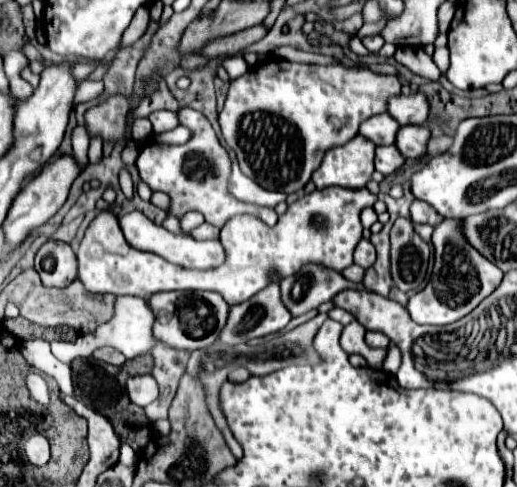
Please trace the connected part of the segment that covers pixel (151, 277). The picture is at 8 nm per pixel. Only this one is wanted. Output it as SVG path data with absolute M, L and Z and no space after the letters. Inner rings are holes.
M331 186L305 194L289 210L279 216L279 222L269 228L257 216L237 214L225 222L221 228L221 244L225 246L227 260L213 270L187 270L167 262L165 258L139 252L127 244L119 228L117 216L111 212L99 212L95 220L85 230L85 236L77 250L79 260L79 280L93 294L131 294L139 298L149 298L163 290L209 290L225 298L229 306L249 300L253 294L269 284L269 270L275 268L281 278L297 274L305 264L321 264L335 272L345 270L353 264L353 250L361 240L361 220L359 212L373 206L377 196L367 188L341 188ZM313 216L325 216L327 228L315 230Z

